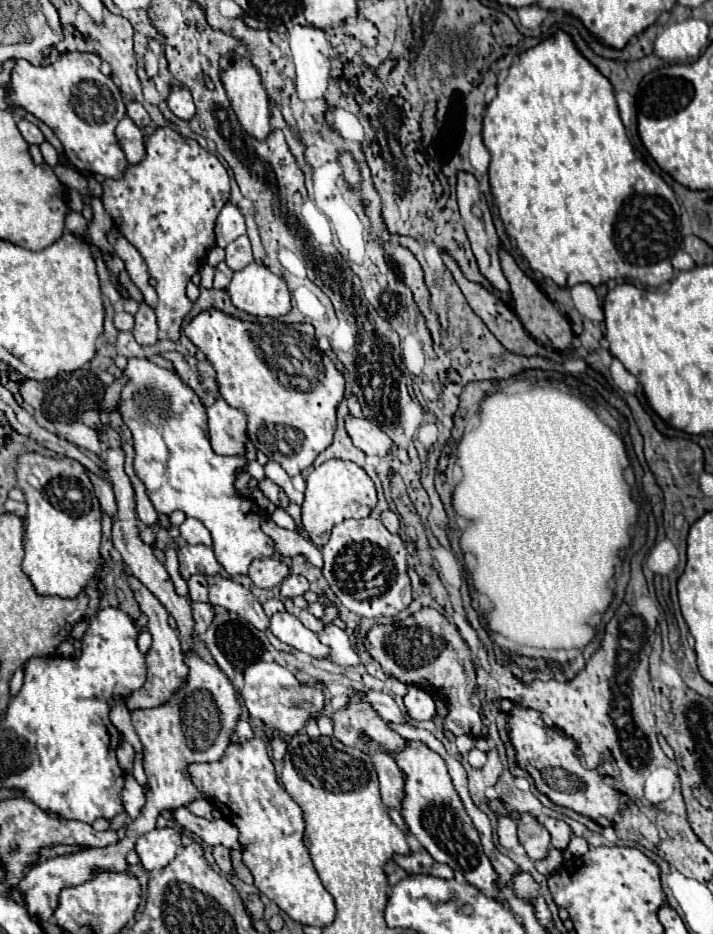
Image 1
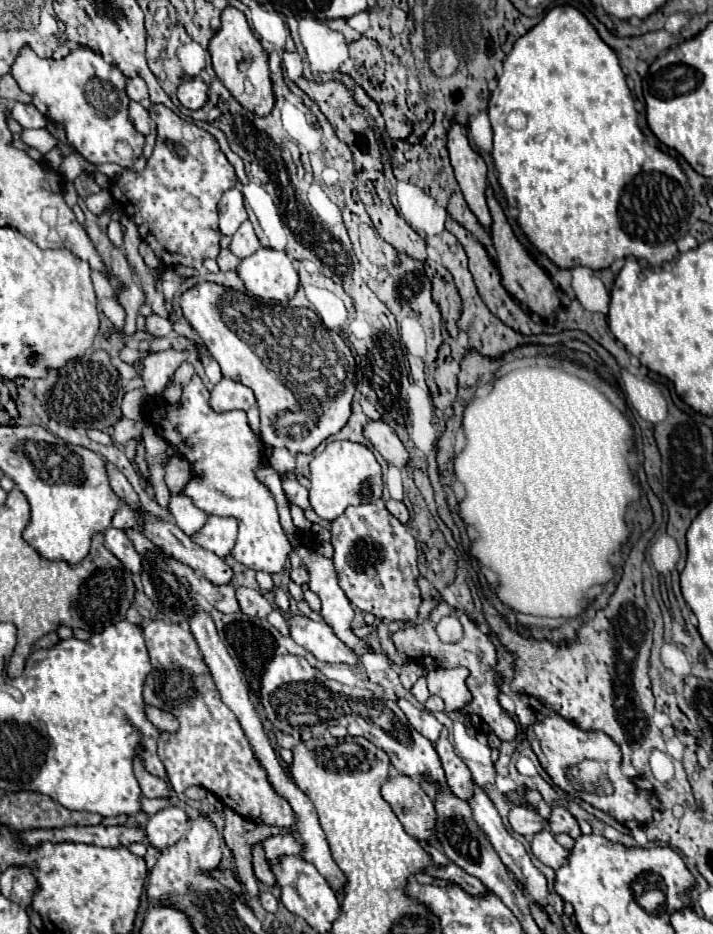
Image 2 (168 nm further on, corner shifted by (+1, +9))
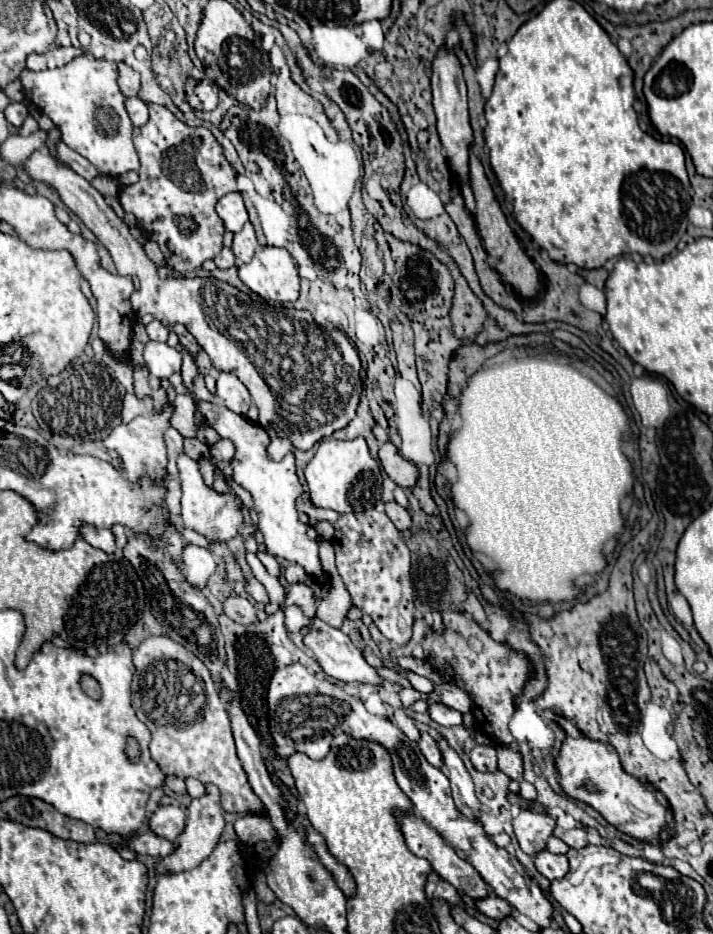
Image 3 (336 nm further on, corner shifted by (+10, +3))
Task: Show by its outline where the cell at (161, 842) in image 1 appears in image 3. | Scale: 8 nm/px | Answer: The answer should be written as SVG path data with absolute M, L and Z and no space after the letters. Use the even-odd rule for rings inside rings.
M160 806L152 816L150 816L150 828L154 834L164 836L168 840L178 838L184 832L186 826L186 810L182 806Z

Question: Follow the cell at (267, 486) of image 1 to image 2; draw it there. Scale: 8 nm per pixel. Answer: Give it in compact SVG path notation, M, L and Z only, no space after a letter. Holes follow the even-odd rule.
M285 478L283 480L283 490L285 490L285 496L287 496L287 500L291 502L291 504L297 504L299 508L303 508L303 510L307 510L307 508L311 508L309 506L309 500L307 500L307 488L305 486L301 486L297 480L289 480L289 478Z

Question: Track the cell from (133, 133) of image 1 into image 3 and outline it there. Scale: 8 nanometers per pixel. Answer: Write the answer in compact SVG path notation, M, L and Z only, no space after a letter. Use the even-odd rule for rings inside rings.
M140 96L126 98L126 110L128 110L130 120L132 120L134 126L140 126L140 124L148 122L148 106Z

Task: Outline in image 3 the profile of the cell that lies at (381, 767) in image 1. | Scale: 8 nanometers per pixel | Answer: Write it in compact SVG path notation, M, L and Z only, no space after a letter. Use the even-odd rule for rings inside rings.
M406 814L406 816L398 816L400 818L400 826L402 826L402 832L404 832L404 838L406 838L406 844L408 848L416 854L416 856L422 856L426 858L434 872L446 880L448 884L452 884L458 892L462 892L464 896L472 898L472 900L482 900L488 896L488 888L482 880L482 876L464 860L460 858L456 852L452 852L452 848L448 848L448 844L444 844L444 840L440 840L440 836L436 836L436 832L432 832L432 828L428 828L428 824L424 824L424 820L416 814Z

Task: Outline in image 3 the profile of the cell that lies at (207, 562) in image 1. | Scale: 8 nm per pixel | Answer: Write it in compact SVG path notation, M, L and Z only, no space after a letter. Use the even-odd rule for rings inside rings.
M185 453L176 458L177 468L180 470L180 482L182 482L182 522L186 528L192 528L208 538L216 538L222 542L228 542L232 536L236 536L240 524L242 524L242 500L234 492L216 492L210 486L206 486L200 464L192 460Z

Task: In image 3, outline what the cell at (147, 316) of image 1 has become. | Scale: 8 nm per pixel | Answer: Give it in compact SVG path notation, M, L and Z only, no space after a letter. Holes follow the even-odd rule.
M156 318L146 326L146 332L148 332L150 340L158 340L158 342L166 342L168 340L168 328Z

